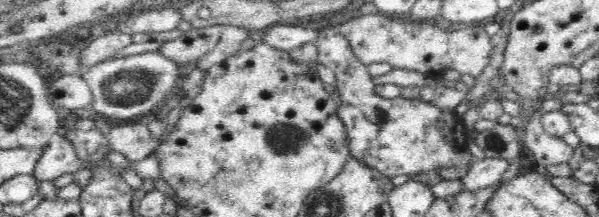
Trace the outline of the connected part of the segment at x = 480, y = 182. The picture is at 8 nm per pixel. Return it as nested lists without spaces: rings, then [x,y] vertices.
[[[485,157],[482,160],[475,160],[466,176],[460,179],[462,181],[461,192],[479,192],[479,190],[497,186],[509,165],[509,161],[505,158]]]

